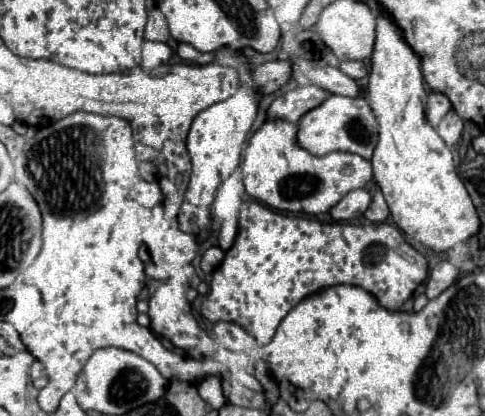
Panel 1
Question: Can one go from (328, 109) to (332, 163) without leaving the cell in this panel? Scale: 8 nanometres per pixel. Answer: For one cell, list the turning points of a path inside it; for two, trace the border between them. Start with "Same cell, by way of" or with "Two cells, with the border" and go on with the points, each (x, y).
Two cells, with the border (296, 124), (298, 128), (296, 135), (297, 144), (313, 154), (313, 156), (326, 156), (331, 152), (350, 152), (370, 161)

